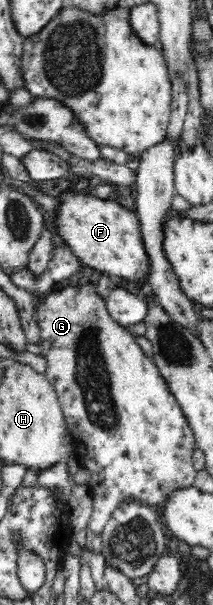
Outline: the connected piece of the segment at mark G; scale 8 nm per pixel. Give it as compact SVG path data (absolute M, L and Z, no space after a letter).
M74 281L55 287L35 310L40 328L40 355L46 359L45 377L54 387L58 404L73 440L73 452L82 468L91 472L89 490L93 509L86 531L101 536L114 511L124 504L162 506L170 496L194 486L197 469L193 465L196 445L181 404L153 359L148 358L128 328L114 323L94 284L78 286Z

